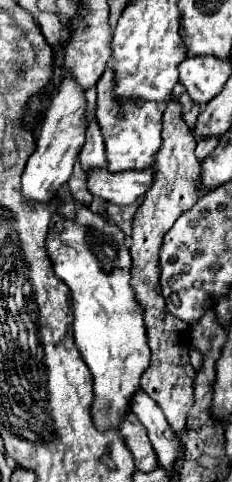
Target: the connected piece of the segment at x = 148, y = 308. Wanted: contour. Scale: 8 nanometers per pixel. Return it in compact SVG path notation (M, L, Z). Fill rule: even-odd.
M169 100L165 104L165 110L163 110L163 144L155 156L155 178L153 178L153 184L151 188L145 192L145 198L143 202L139 204L137 212L135 212L135 218L133 218L133 244L131 244L131 260L133 260L133 266L131 266L131 288L135 292L135 298L143 310L143 322L145 322L145 328L147 328L147 336L149 336L149 348L151 348L151 364L147 368L147 372L143 372L141 376L141 390L147 392L151 398L155 398L155 402L161 406L167 422L171 424L175 436L179 436L181 440L181 434L183 434L183 428L187 424L187 412L191 410L191 404L195 402L195 392L193 392L193 380L197 376L197 370L189 364L189 326L171 316L167 310L165 310L165 300L161 296L161 288L159 288L159 248L161 248L161 242L163 242L163 236L167 234L167 230L175 224L175 220L185 212L189 210L203 194L205 190L197 184L197 176L199 176L199 160L195 156L195 138L193 138L193 132L189 130L187 122L183 120L183 114L181 114L181 104L177 100Z

